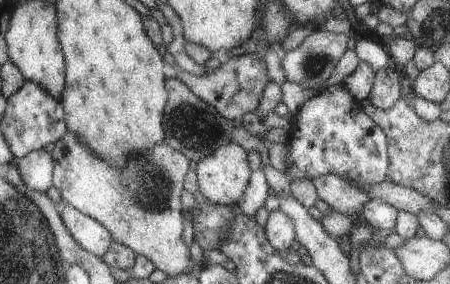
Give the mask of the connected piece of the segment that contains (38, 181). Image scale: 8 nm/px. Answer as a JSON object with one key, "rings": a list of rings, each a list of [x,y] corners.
{"rings":[[[46,149],[36,150],[26,158],[18,159],[16,165],[30,189],[46,193],[53,186],[56,163],[52,153],[48,153]]]}

